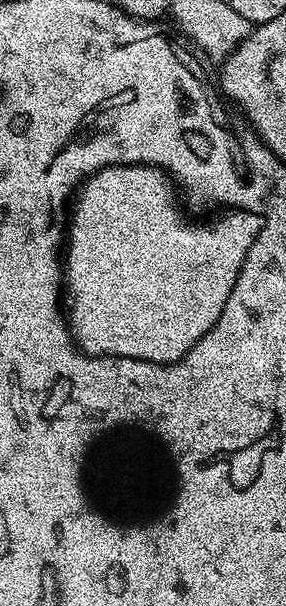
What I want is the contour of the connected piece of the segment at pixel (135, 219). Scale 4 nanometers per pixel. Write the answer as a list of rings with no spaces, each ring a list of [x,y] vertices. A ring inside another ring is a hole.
[[[109,166],[90,175],[77,191],[68,214],[68,233],[64,238],[64,306],[68,311],[70,332],[83,354],[135,358],[163,364],[178,362],[214,327],[216,320],[220,320],[220,312],[224,312],[224,304],[228,304],[228,296],[232,296],[232,288],[240,276],[242,265],[248,261],[249,254],[246,253],[253,248],[258,233],[263,233],[264,219],[247,210],[231,209],[212,219],[207,226],[202,222],[189,222],[177,206],[178,198],[174,190],[176,186],[170,175],[157,166]],[[202,309],[210,310],[210,314],[197,314],[197,310]]]

